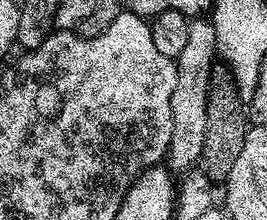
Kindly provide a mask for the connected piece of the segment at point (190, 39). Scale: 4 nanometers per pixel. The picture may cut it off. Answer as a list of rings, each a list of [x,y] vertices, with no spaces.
[[[197,16],[189,19],[185,47],[176,56],[174,96],[171,98],[171,142],[166,153],[169,167],[183,172],[200,161],[205,141],[206,102],[212,89],[212,66],[216,63],[216,32],[211,19]]]

